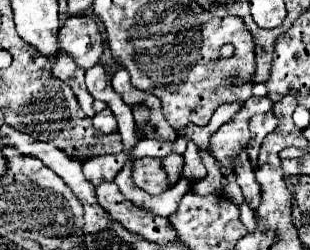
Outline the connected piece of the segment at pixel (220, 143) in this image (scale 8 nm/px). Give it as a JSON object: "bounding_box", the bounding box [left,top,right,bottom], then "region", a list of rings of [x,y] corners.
{"bounding_box":[209,97,273,171],"region":[[[249,97],[243,107],[235,113],[235,117],[227,123],[223,123],[209,141],[209,151],[219,159],[223,167],[233,171],[233,163],[237,161],[237,155],[245,149],[249,143],[249,119],[257,113],[271,111],[273,103],[269,97]]]}

